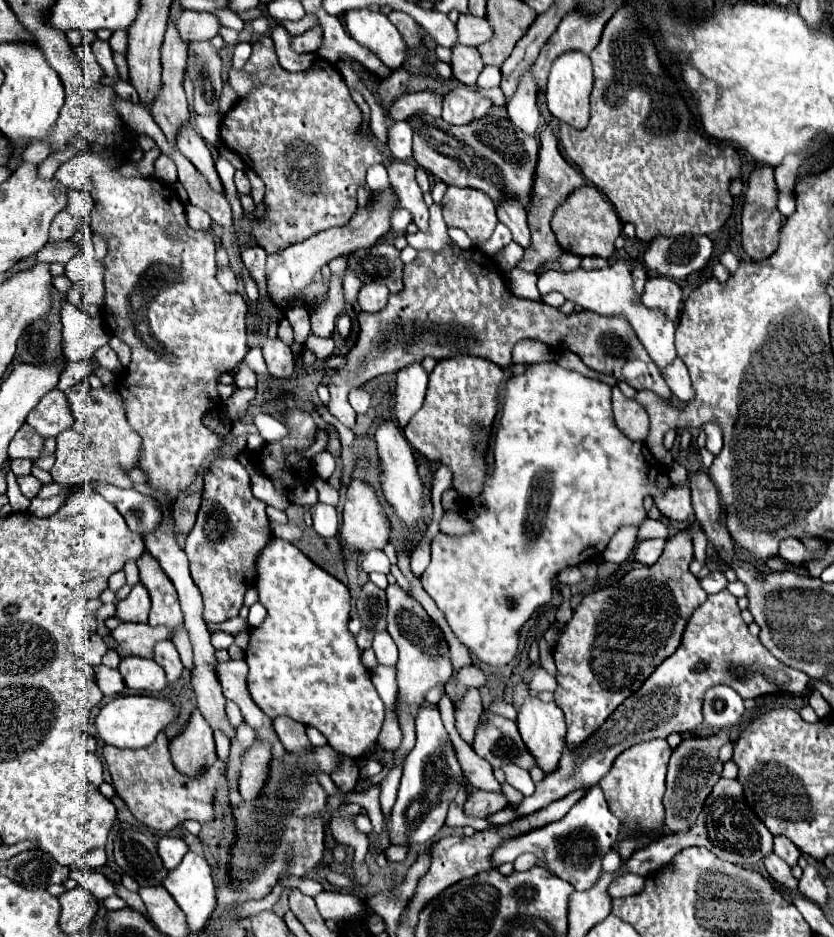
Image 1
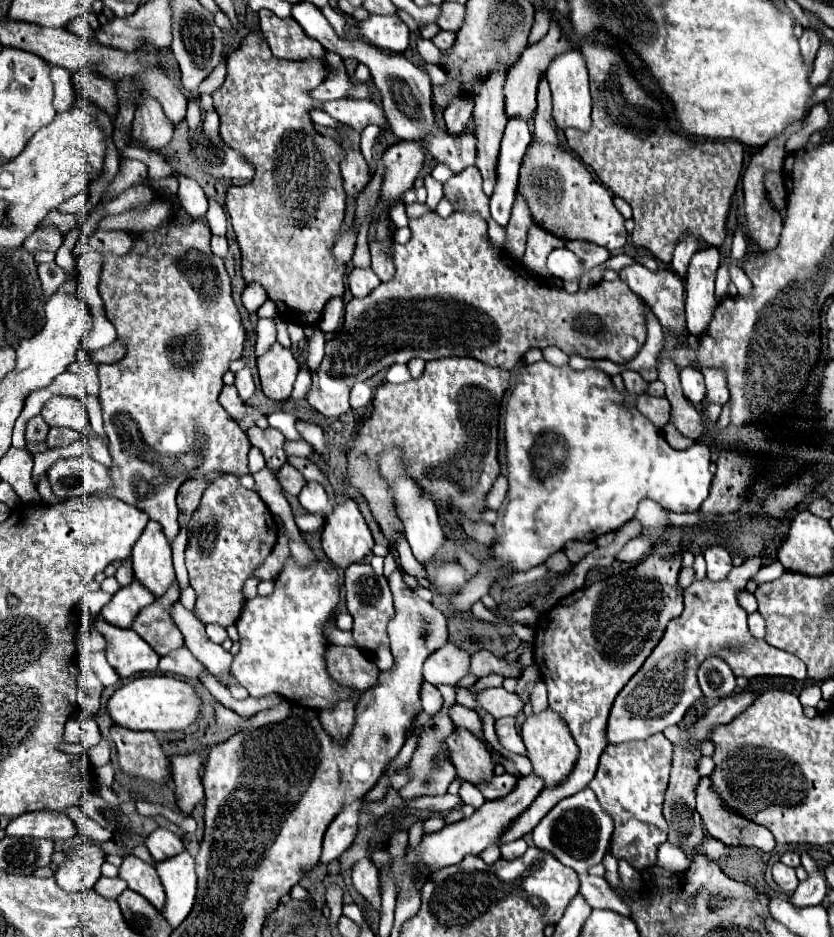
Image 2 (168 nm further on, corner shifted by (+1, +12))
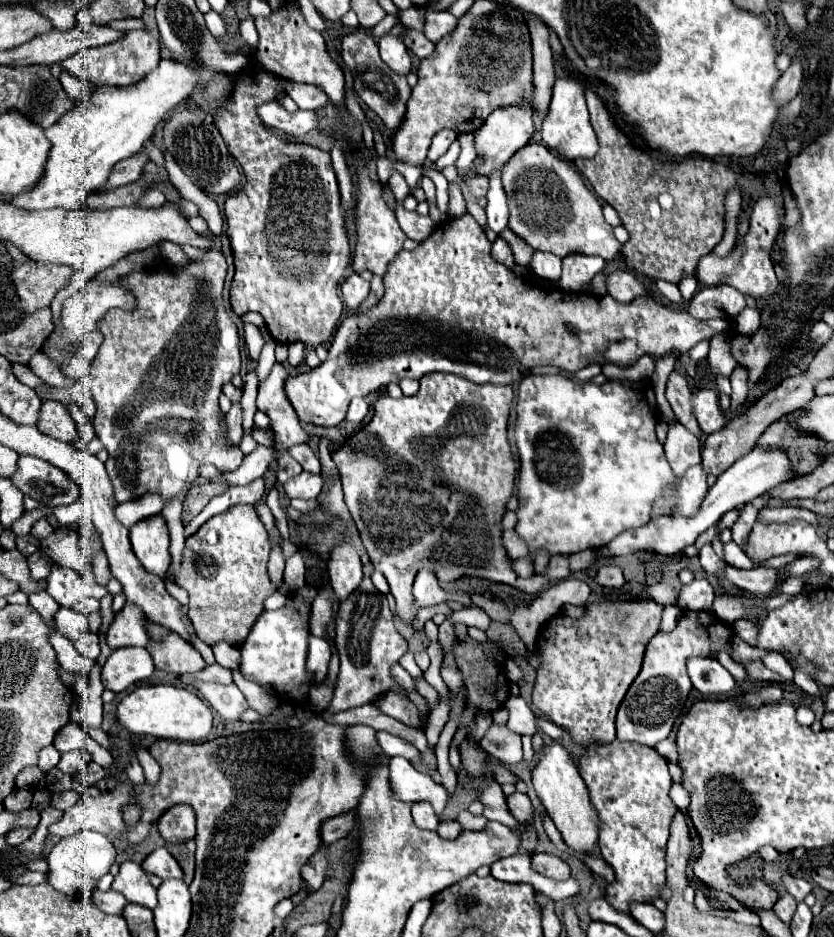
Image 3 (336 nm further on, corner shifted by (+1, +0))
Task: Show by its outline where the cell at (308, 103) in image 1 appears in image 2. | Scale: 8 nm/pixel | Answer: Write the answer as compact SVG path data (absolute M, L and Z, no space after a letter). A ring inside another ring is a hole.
M250 32L242 40L240 48L230 56L226 80L212 94L212 98L220 116L222 140L256 168L252 182L244 186L230 186L226 194L226 208L242 250L242 276L246 284L260 282L270 300L288 306L280 312L284 320L308 326L318 322L322 308L330 298L344 294L344 268L330 258L330 250L334 246L334 234L344 222L346 192L340 162L346 154L336 140L318 134L314 130L314 122L310 120L310 110L318 110L322 106L322 102L314 100L310 92L326 80L326 68L316 58L302 62L274 58L262 32Z

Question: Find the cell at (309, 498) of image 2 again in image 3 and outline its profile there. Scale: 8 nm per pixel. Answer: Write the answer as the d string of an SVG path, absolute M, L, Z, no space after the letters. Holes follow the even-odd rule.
M300 472L298 476L294 476L292 480L288 480L284 484L284 490L290 498L304 498L304 500L312 500L320 494L322 490L322 478L320 474L312 474L312 472Z

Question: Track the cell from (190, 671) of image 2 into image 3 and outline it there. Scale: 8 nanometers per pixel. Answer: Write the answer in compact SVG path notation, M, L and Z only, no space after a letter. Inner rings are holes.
M200 682L196 686L200 694L206 698L206 702L226 720L240 720L242 712L248 708L248 702L244 694L238 690L236 684L214 684L214 682Z

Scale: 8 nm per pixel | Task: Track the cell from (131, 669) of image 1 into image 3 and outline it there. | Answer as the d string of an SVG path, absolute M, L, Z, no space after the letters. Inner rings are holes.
M118 648L102 666L102 684L106 690L118 694L150 678L152 672L154 662L146 648Z

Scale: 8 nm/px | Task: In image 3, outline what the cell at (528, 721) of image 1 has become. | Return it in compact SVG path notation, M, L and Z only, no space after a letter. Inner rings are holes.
M554 742L544 748L540 754L540 762L532 772L532 784L542 804L546 806L548 816L554 820L556 828L562 834L562 840L568 848L578 848L578 852L592 854L598 842L598 812L594 812L594 804L590 804L588 788L582 776L576 770L576 764L568 758L568 752L562 744Z

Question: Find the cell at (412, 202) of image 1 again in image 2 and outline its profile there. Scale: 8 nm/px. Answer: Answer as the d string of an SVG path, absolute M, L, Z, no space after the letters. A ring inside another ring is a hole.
M426 212L420 218L410 220L410 230L412 230L412 238L402 246L402 244L394 244L394 264L396 264L396 274L392 280L382 282L376 290L372 290L366 298L352 298L346 304L346 322L342 326L342 330L336 334L334 340L326 342L326 356L320 364L320 370L316 376L312 376L312 386L310 392L306 396L306 400L326 418L336 418L344 412L350 410L348 406L348 394L350 394L350 386L352 386L352 378L360 378L366 380L370 376L374 376L376 372L380 372L382 368L392 366L394 362L406 364L412 358L424 358L424 360L434 360L434 358L444 358L444 356L472 356L484 364L490 366L500 366L506 370L512 370L516 366L516 362L526 354L526 350L530 348L546 348L546 346L558 346L560 350L564 350L566 354L580 354L584 358L608 358L616 364L622 364L622 358L618 356L618 346L622 344L622 340L626 336L634 336L638 340L638 344L644 344L646 340L646 320L644 320L644 302L640 300L638 294L634 294L622 280L616 282L598 282L596 286L592 286L588 292L576 292L576 294L568 294L562 288L550 288L546 286L546 282L536 280L534 276L530 276L528 270L524 270L524 266L518 260L512 260L506 252L492 248L488 234L486 234L486 222L480 216L468 214L468 212L452 212L450 218L442 218L436 212Z

